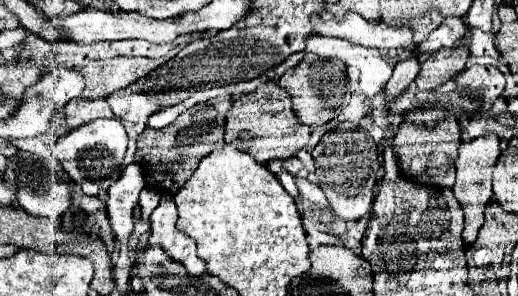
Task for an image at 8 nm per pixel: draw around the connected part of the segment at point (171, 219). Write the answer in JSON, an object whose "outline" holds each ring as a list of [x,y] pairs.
{"outline":[[[162,192],[160,204],[150,214],[150,238],[148,246],[162,246],[168,256],[182,262],[192,274],[204,274],[204,262],[196,254],[196,242],[176,230],[178,210],[170,192]]]}

